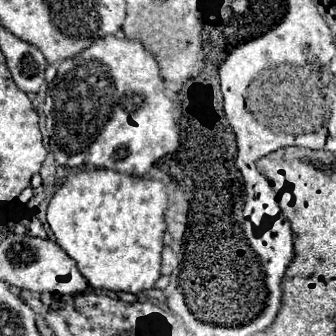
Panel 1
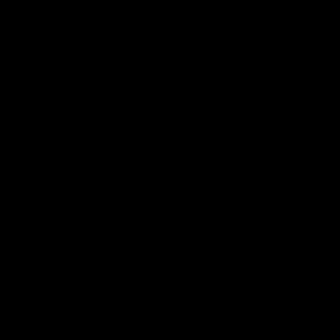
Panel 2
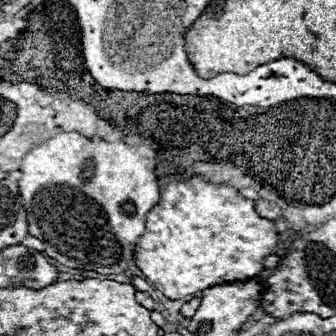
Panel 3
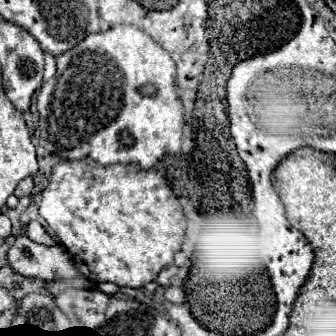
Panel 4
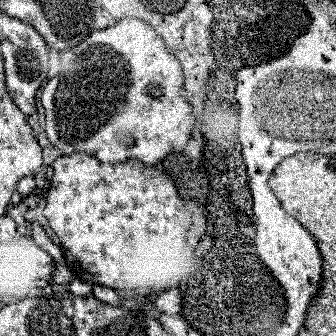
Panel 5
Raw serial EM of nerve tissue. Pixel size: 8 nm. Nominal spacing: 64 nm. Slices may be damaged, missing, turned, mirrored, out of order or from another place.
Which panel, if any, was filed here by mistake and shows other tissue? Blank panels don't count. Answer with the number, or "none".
none

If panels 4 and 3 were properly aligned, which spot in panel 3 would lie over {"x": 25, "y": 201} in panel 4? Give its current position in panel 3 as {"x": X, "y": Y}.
{"x": 159, "y": 306}

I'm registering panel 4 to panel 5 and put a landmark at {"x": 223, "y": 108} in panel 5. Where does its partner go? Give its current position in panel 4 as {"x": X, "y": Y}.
{"x": 217, "y": 106}

